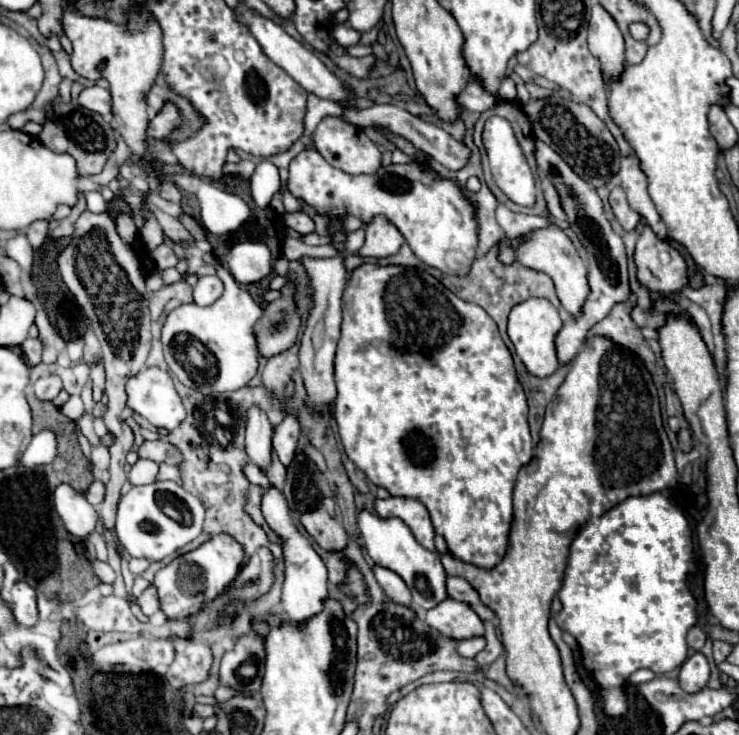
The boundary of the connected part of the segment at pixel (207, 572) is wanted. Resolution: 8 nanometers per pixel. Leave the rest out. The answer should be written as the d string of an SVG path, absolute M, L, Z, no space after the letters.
M218 533L210 541L202 543L198 549L174 559L170 565L160 569L154 577L154 587L158 589L160 595L160 607L168 617L176 617L182 611L216 599L222 595L230 585L234 585L240 577L242 569L242 559L244 559L244 545L238 543L232 535L228 533Z

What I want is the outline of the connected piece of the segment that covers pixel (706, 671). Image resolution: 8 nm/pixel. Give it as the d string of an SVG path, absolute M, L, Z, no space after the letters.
M694 653L680 667L678 683L686 693L696 693L702 691L708 685L708 681L710 681L710 665L702 653Z

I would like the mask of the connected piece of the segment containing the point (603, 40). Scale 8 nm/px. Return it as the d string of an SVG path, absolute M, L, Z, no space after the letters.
M602 5L592 7L588 23L588 47L590 53L600 61L602 79L606 85L620 81L626 69L626 47L618 23L608 15Z

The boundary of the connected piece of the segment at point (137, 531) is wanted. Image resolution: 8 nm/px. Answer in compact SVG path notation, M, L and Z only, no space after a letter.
M156 481L152 485L132 487L118 503L116 535L130 557L144 557L148 561L162 561L176 549L196 539L202 531L202 503L182 485L174 481Z

